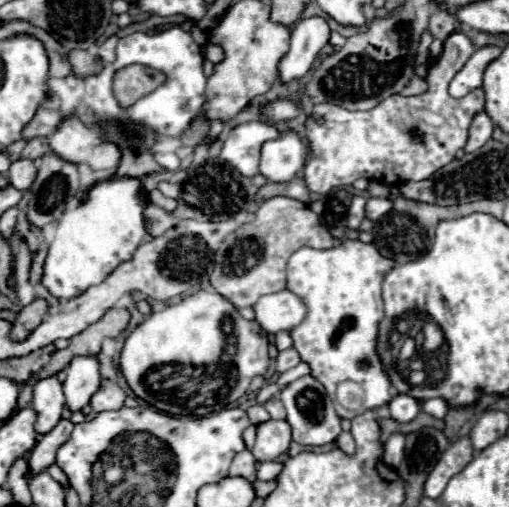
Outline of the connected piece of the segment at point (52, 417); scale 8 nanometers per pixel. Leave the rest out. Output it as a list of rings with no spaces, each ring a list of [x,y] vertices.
[[[48,377],[36,383],[34,387],[34,399],[32,399],[32,409],[36,411],[38,419],[34,423],[36,433],[44,435],[50,429],[54,429],[54,425],[60,421],[62,417],[62,409],[64,409],[64,391],[62,391],[62,383],[56,377]]]

